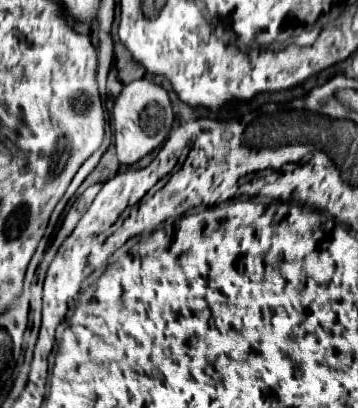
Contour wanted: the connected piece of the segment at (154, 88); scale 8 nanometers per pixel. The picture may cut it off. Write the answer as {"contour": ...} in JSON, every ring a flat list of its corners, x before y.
{"contour":[[140,78,130,82,122,94,116,98,114,104,114,144,116,144,116,154,122,164,132,164,152,152,154,148,162,146,166,140,174,112,172,112,172,102,166,92,166,88,150,78]]}

